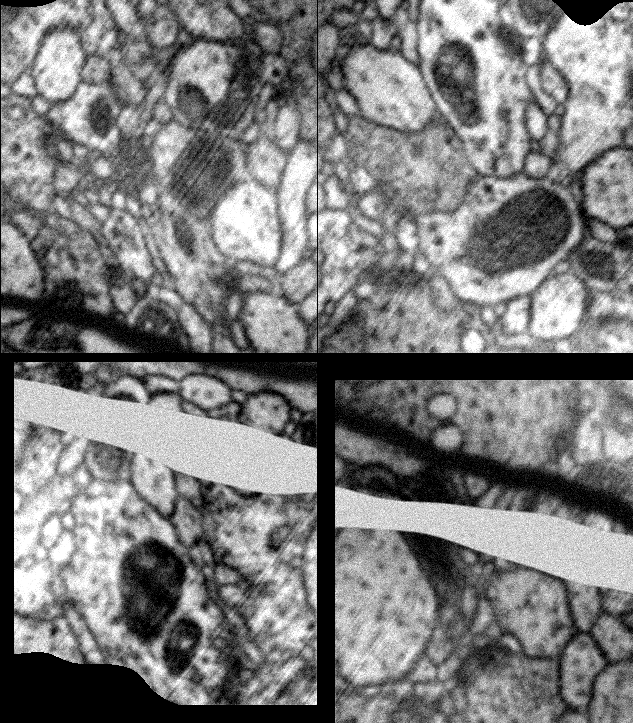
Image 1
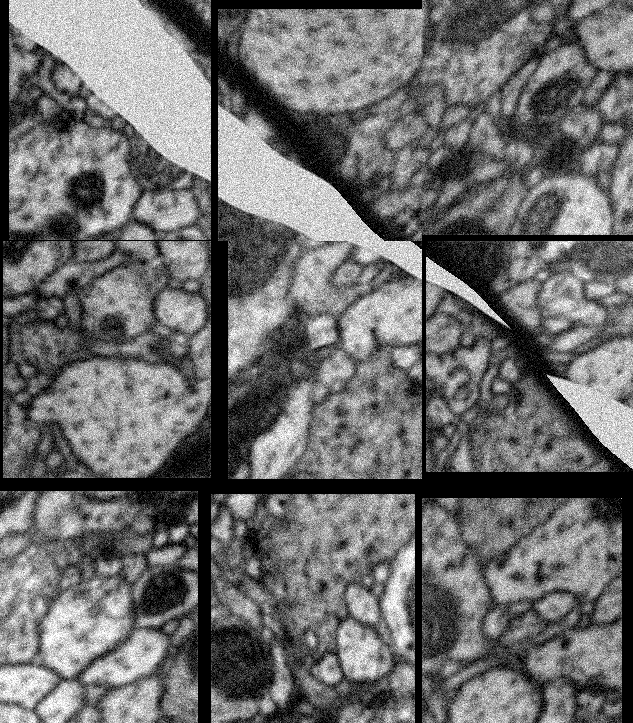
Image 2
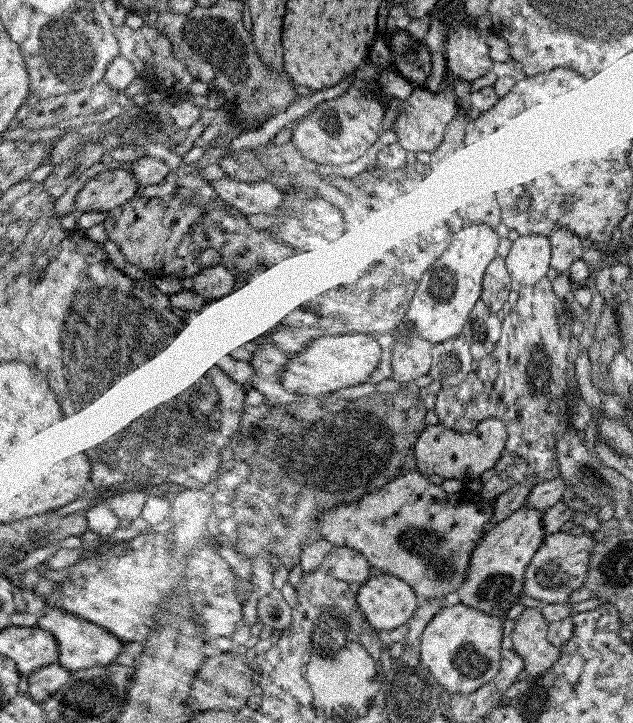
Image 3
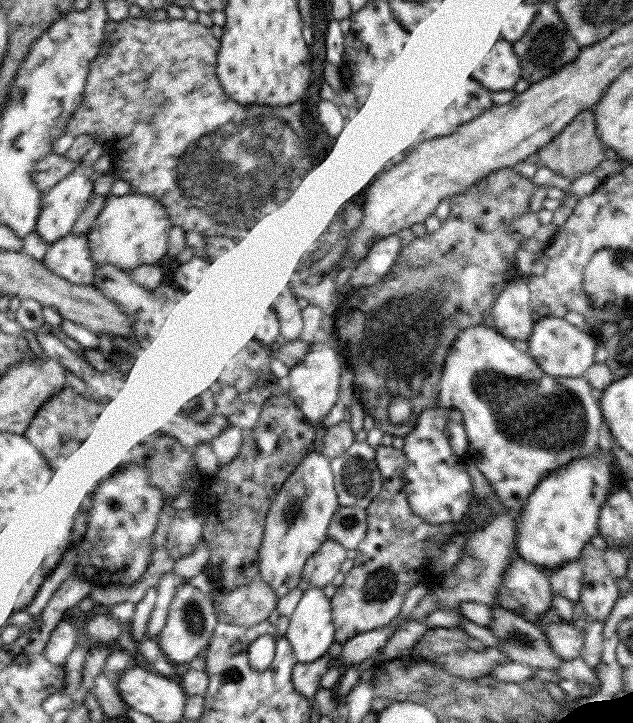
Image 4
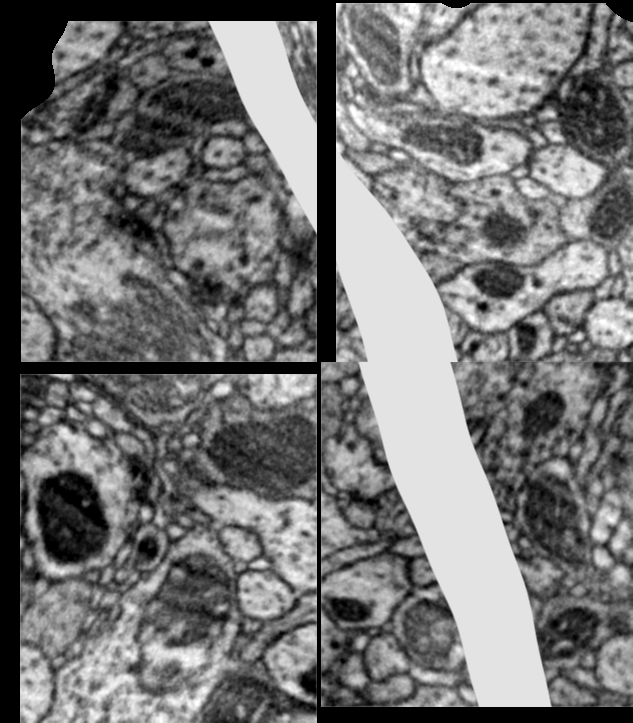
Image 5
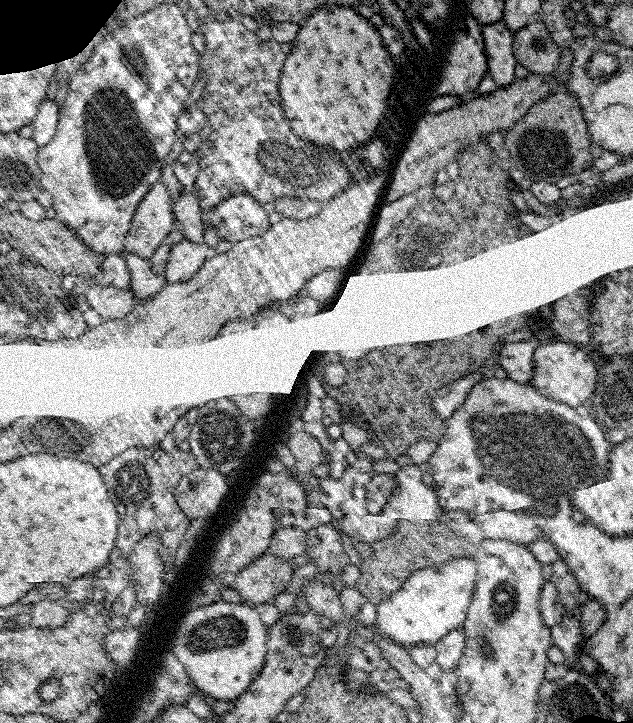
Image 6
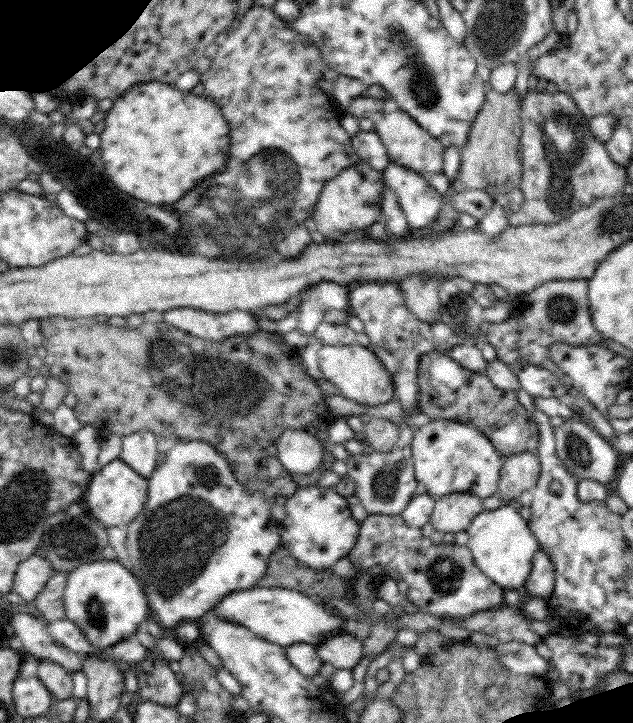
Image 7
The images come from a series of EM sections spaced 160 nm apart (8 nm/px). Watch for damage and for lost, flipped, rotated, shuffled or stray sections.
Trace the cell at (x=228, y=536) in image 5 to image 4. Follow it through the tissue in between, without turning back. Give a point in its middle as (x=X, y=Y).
(x=513, y=316)

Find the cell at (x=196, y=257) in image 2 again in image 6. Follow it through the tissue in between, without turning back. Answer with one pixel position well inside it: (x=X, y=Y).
(x=185, y=261)

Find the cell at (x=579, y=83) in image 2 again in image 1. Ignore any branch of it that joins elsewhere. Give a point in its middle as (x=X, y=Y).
(x=90, y=116)

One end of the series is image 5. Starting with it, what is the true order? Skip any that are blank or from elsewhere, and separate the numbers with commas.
5, 3, 4, 7, 6, 1, 2

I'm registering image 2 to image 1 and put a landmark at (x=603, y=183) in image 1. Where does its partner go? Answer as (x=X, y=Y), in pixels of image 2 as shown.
(x=484, y=689)

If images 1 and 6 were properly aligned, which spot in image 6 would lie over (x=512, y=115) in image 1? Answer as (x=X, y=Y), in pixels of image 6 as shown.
(x=537, y=601)

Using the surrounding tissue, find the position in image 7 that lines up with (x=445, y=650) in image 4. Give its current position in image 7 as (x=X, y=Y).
(x=418, y=653)

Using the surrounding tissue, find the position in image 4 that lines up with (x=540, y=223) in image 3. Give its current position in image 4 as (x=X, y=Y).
(x=287, y=655)

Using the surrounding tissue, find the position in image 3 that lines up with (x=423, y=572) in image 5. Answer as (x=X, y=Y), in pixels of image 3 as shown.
(x=533, y=529)

